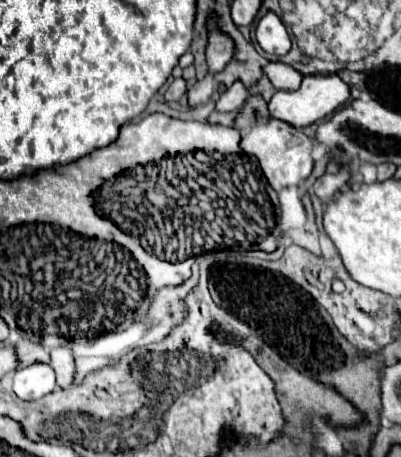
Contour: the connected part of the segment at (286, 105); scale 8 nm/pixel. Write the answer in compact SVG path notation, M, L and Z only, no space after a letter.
M337 74L305 76L299 90L295 90L295 92L277 92L271 98L269 116L277 118L277 120L283 120L283 122L291 124L293 128L301 130L305 126L311 126L311 124L319 122L327 114L335 112L347 98L349 98L349 86L345 82L341 82L341 78Z

